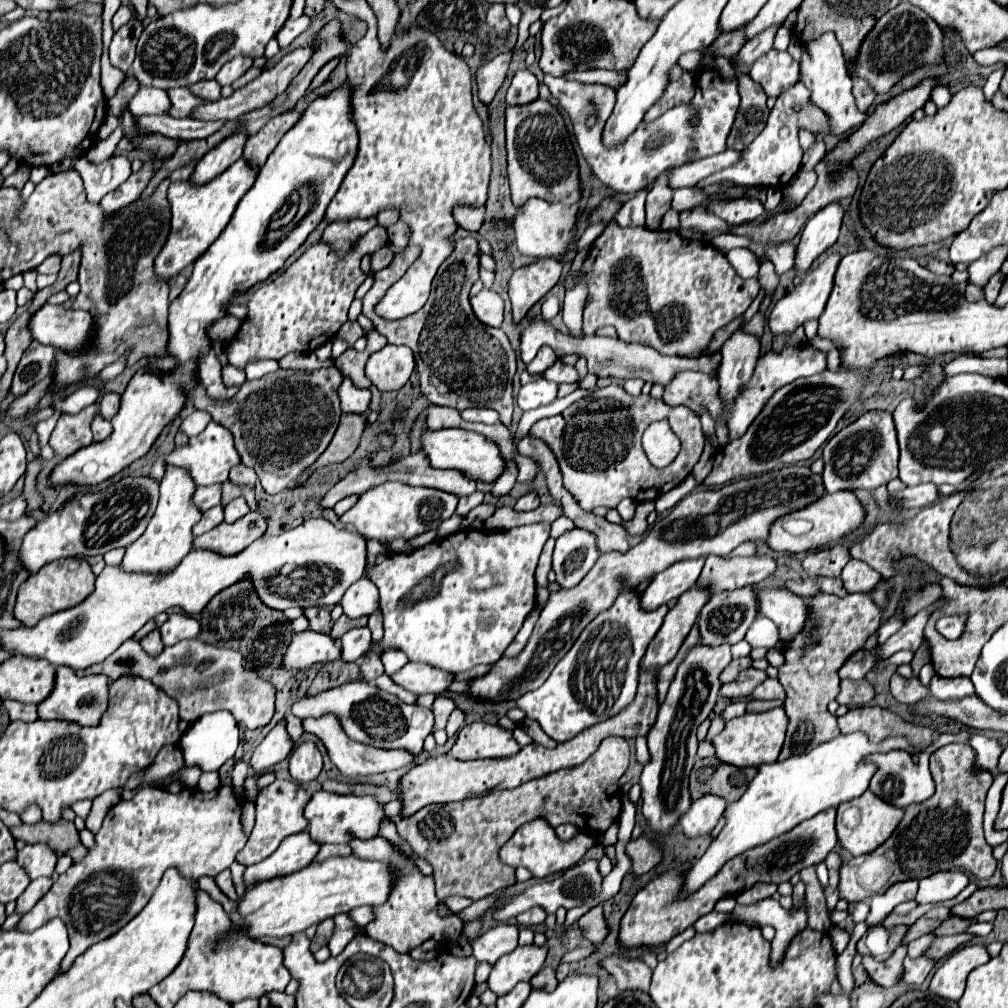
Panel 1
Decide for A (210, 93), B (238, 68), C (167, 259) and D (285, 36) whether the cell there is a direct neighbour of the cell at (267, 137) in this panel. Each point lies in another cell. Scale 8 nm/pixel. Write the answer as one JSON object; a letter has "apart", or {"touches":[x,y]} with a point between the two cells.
{"A":"apart","B":"apart","C":{"touches":[248,164]},"D":"apart"}

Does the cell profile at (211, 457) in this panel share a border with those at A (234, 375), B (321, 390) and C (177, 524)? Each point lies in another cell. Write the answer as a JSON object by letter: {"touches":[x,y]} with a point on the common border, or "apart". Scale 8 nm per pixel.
{"A":"apart","B":{"touches":[232,435]},"C":{"touches":[185,470]}}

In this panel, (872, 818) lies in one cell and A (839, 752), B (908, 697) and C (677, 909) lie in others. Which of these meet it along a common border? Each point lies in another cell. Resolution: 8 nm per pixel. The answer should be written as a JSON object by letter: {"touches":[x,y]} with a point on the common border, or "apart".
{"A":{"touches":[852,798]},"B":"apart","C":{"touches":[835,827]}}

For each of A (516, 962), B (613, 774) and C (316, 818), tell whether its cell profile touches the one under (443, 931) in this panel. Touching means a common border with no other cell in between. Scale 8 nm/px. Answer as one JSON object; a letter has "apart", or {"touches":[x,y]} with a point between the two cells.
{"A":"apart","B":{"touches":[435,889]},"C":{"touches":[362,839]}}

